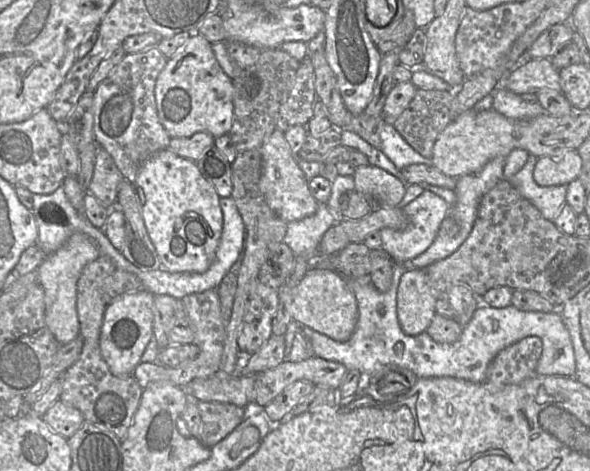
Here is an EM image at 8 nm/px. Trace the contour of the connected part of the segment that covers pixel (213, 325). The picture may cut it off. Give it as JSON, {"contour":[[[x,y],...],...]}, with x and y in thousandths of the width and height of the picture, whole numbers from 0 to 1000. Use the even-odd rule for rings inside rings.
{"contour":[[[368,614],[319,626],[308,635],[308,641],[329,705],[329,730],[337,741],[336,754],[324,766],[315,766],[300,779],[281,779],[271,771],[237,771],[227,783],[224,798],[241,824],[246,824],[254,813],[271,809],[285,811],[302,822],[312,822],[331,805],[364,798],[373,783],[380,743],[383,688]]]}

